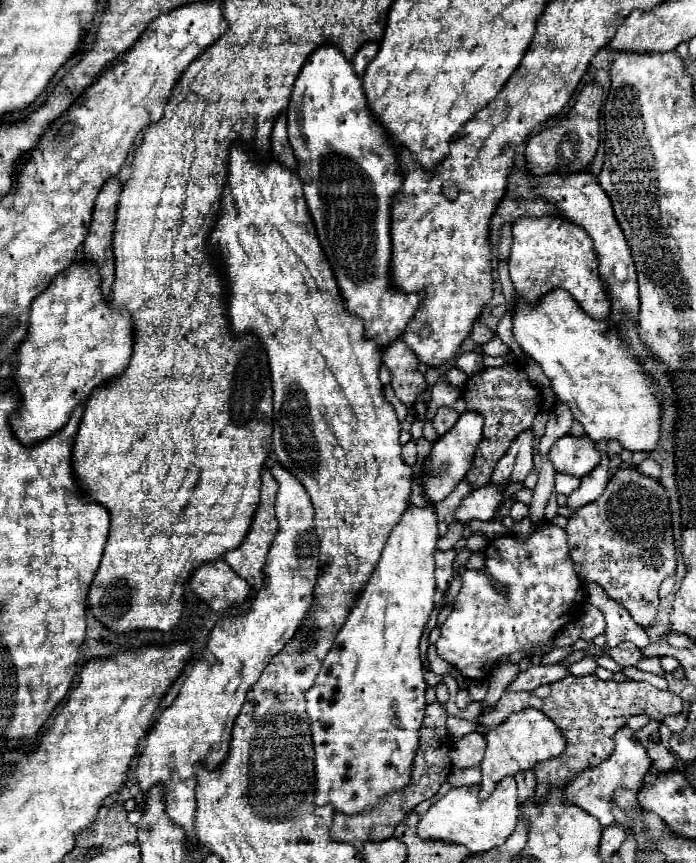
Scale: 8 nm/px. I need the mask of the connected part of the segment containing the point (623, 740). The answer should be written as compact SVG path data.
M622 727L620 731L616 731L614 735L614 751L610 755L610 759L602 761L596 767L584 769L580 775L576 775L576 779L572 779L566 787L566 803L574 803L580 809L584 809L586 813L594 815L600 825L608 827L614 823L614 817L610 813L610 801L612 801L612 791L618 787L630 787L630 789L640 789L642 777L646 775L648 767L650 767L650 757L646 753L646 747L634 743L634 731L628 727Z

